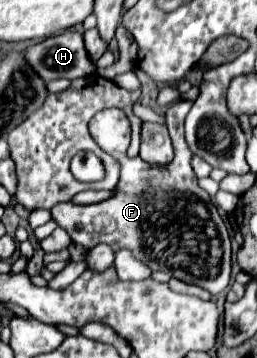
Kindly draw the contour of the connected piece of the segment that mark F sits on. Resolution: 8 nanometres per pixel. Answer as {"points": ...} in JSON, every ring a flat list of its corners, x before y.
{"points":[[175,102,167,108,165,120,173,140,175,158,167,166,151,166,137,158,121,158,121,180,117,196,97,204,57,204,51,218,63,228,73,242,91,250,105,242,115,252,129,248,153,270,167,270,173,278,201,286,211,294,227,288,231,278,231,240,209,194,199,188,191,168,191,150,183,136,183,120,191,102]]}

